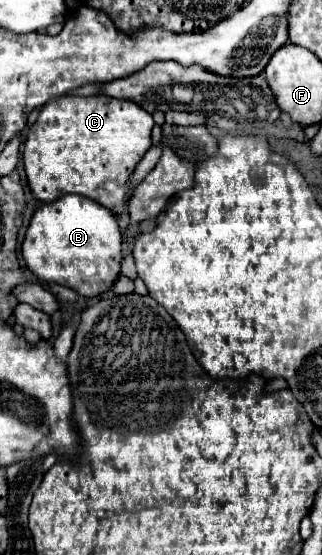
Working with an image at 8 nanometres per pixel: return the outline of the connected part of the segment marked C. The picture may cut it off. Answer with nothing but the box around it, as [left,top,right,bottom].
[23,97,153,215]

